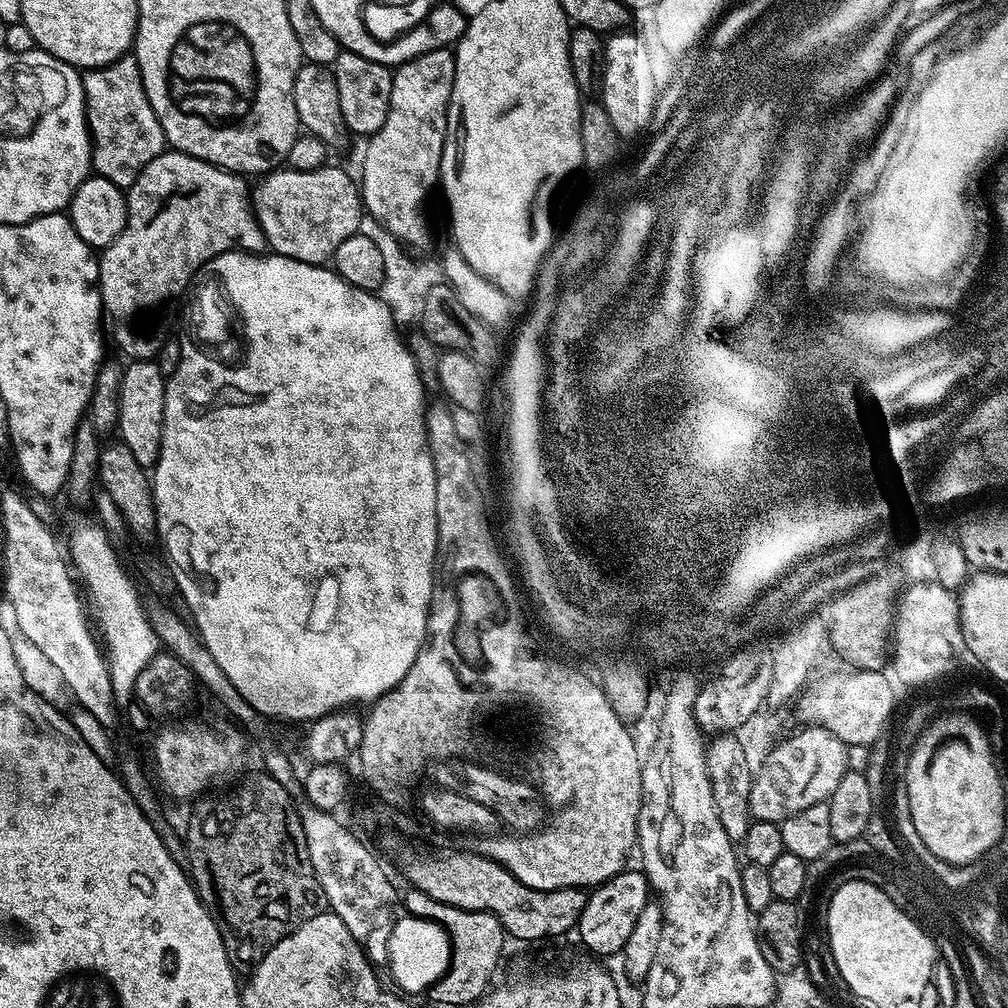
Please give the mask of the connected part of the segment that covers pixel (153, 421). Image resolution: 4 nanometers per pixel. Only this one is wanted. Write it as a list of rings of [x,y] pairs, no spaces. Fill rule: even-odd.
[[[134,360],[123,369],[120,377],[119,439],[130,446],[130,454],[138,458],[145,470],[158,462],[164,429],[164,386],[165,373],[160,373],[159,363],[150,360]]]

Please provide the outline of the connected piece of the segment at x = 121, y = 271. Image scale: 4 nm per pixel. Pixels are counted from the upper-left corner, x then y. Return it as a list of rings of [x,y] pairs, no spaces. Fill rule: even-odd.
[[[165,150],[161,156],[154,158],[154,162],[150,162],[145,166],[142,174],[138,174],[138,178],[126,189],[128,217],[122,234],[118,234],[118,238],[114,238],[114,242],[103,249],[98,256],[100,262],[100,302],[103,311],[105,313],[116,312],[116,316],[128,316],[128,312],[132,312],[132,308],[140,308],[140,304],[148,304],[148,300],[157,300],[159,304],[163,305],[168,302],[171,296],[178,295],[180,291],[181,295],[195,280],[196,273],[205,266],[211,265],[214,258],[218,258],[227,252],[263,253],[268,248],[268,240],[264,237],[264,231],[260,229],[260,223],[256,220],[255,212],[252,211],[250,188],[249,185],[244,185],[243,179],[245,180],[243,175],[227,172],[224,168],[216,168],[212,164],[207,164],[204,160],[199,160],[190,154],[175,150]]]

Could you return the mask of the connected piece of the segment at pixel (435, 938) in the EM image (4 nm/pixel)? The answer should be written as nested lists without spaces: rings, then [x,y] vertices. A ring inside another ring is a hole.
[[[404,914],[393,921],[385,937],[388,963],[394,985],[408,996],[425,993],[444,976],[451,967],[452,942],[448,932],[436,920],[422,919],[420,916]]]

